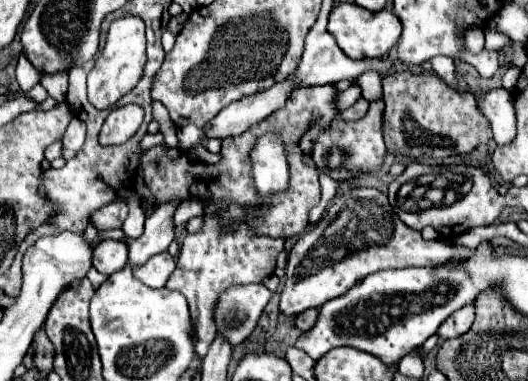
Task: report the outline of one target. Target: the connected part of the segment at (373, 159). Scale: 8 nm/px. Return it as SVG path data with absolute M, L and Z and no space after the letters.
M375 101L371 103L367 115L359 121L345 121L345 119L333 119L329 123L329 129L317 137L313 143L313 161L321 167L323 173L327 173L335 181L347 181L351 179L351 169L355 165L355 171L361 173L373 173L383 165L383 159L387 155L383 131L381 131L381 111L383 103Z

